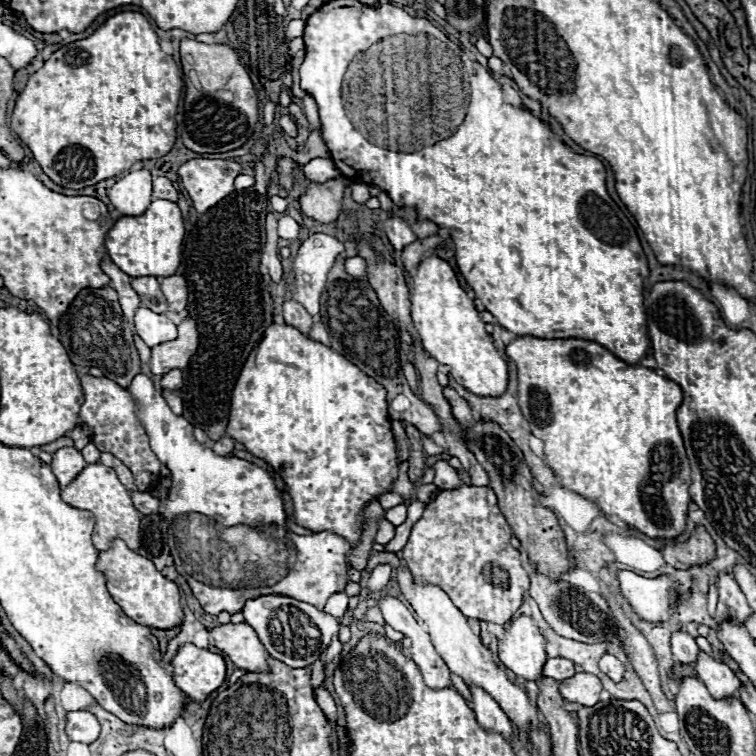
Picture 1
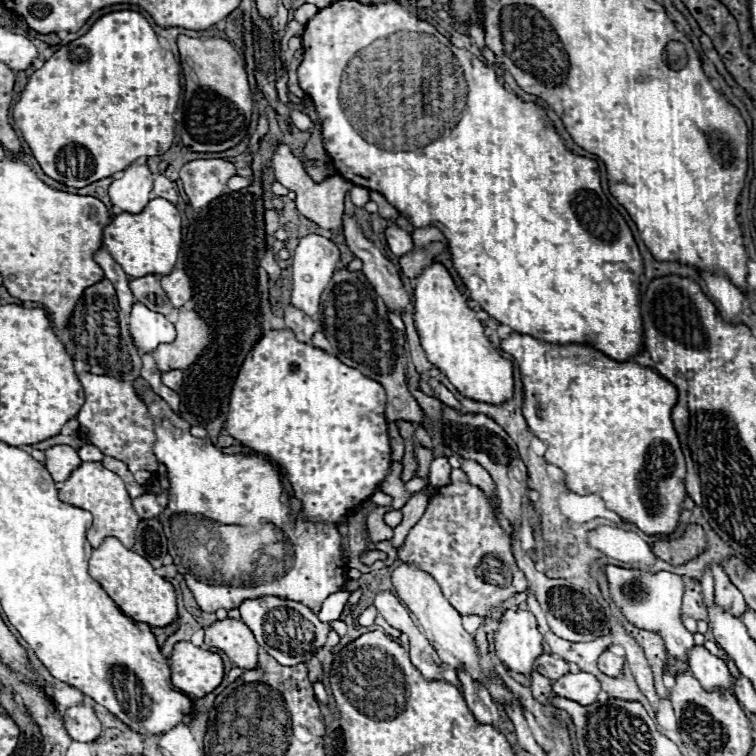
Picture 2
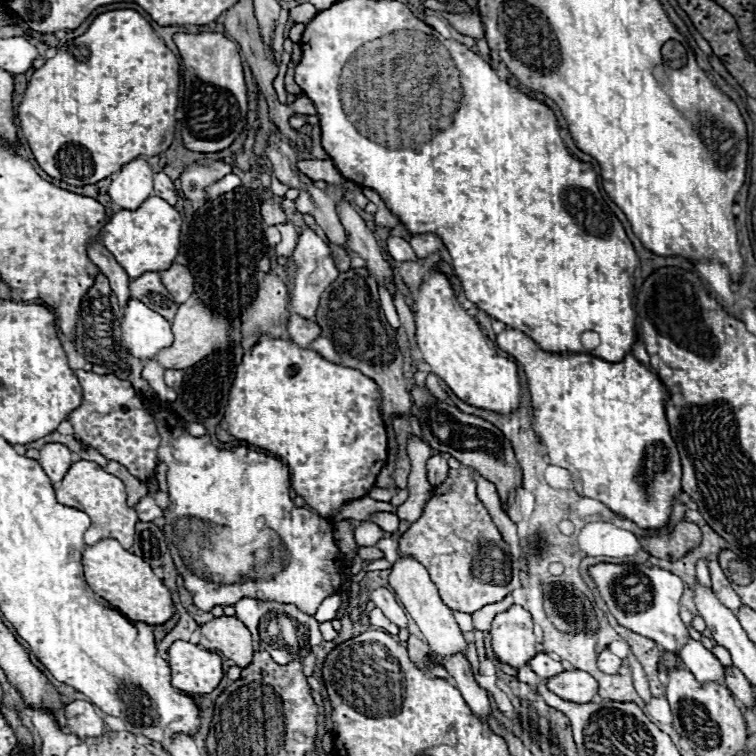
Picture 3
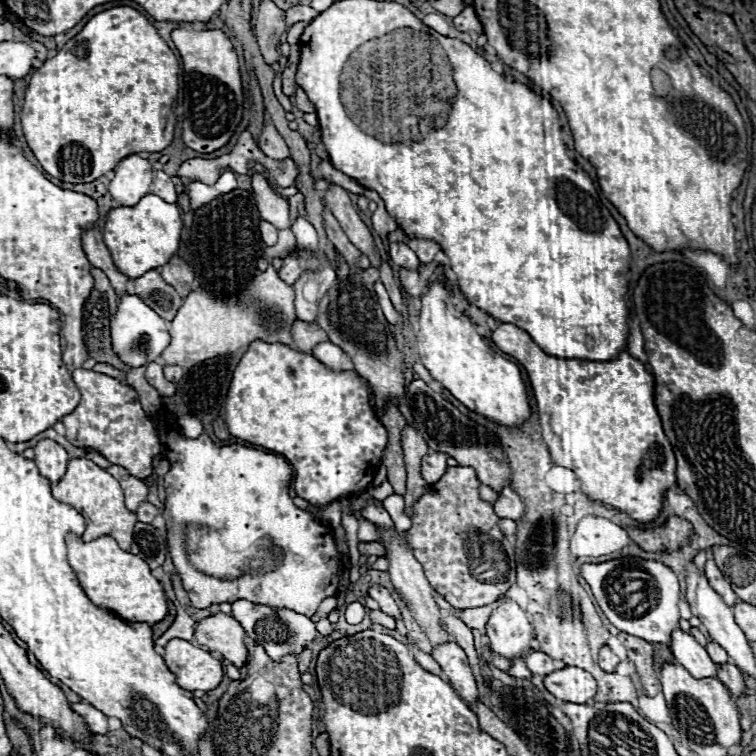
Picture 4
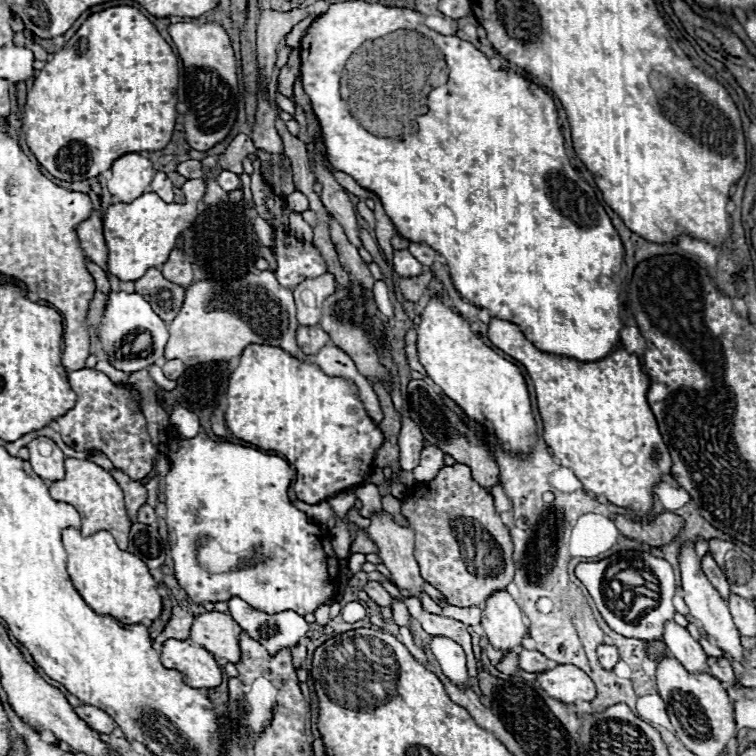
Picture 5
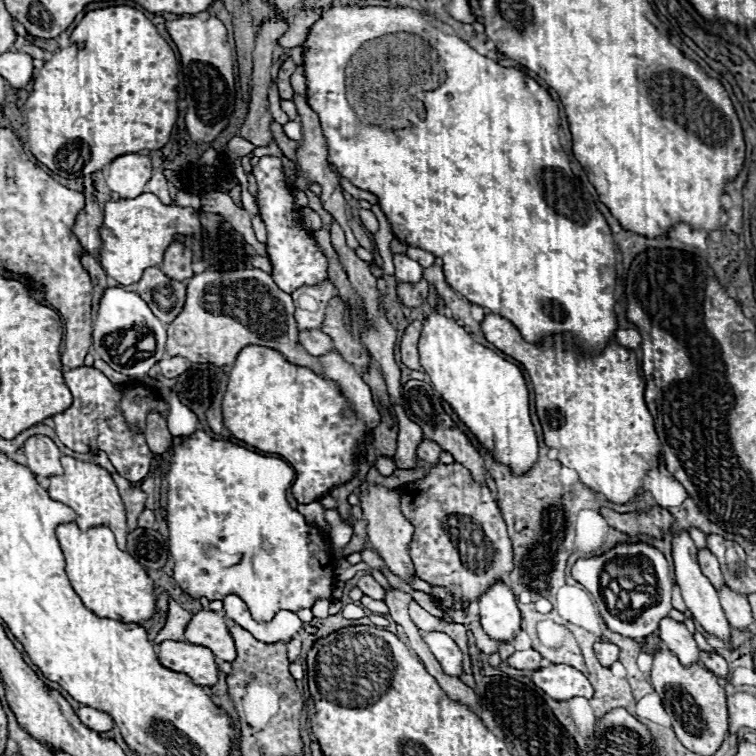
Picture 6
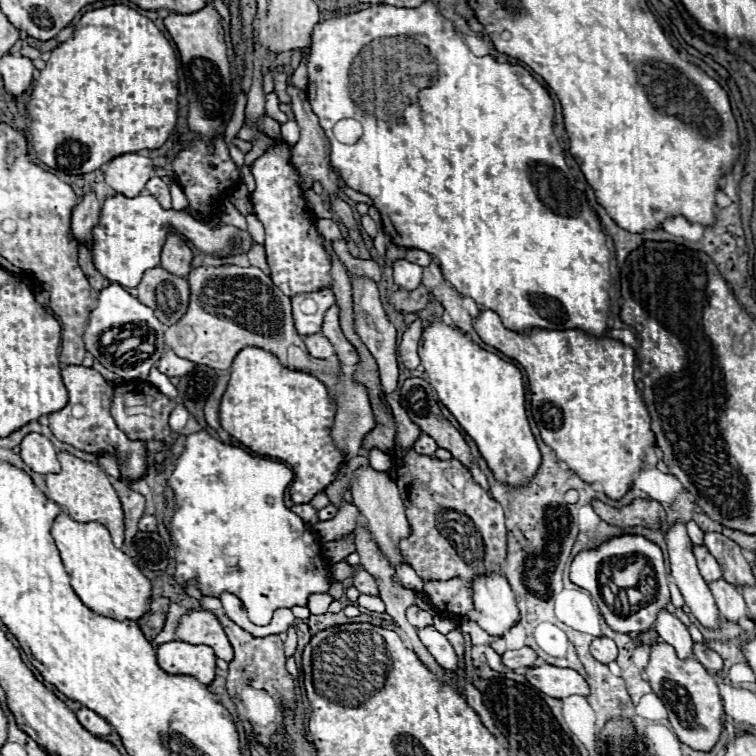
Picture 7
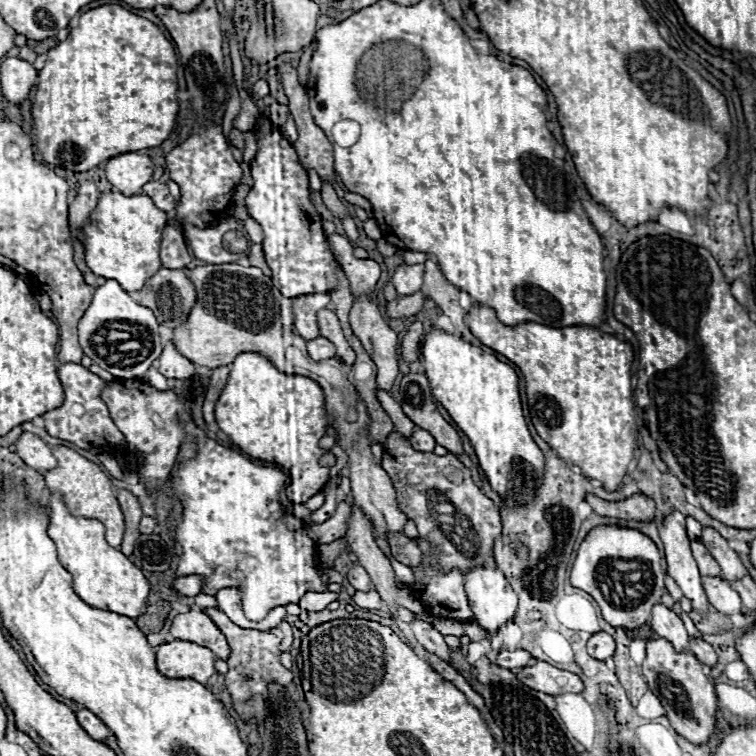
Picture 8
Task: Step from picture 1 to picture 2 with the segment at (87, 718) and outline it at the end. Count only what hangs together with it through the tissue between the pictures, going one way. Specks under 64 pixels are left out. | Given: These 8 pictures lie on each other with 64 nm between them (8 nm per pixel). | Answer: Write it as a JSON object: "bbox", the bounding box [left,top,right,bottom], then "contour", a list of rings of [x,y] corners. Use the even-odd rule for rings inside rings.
{"bbox":[64,706,100,742],"contour":[[[74,706],[64,714],[64,726],[72,740],[94,742],[100,736],[100,720],[90,706]]]}

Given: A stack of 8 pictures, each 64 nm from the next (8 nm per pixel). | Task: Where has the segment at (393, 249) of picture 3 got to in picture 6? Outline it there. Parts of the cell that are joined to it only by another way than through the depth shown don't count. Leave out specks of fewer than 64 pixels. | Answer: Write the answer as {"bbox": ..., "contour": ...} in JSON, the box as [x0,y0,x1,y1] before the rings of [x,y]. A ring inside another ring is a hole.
{"bbox":[394,254,424,284],"contour":[[[394,254],[394,266],[396,266],[394,276],[396,276],[398,282],[416,284],[422,278],[422,272],[424,272],[424,268],[416,260],[408,258],[406,254]]]}

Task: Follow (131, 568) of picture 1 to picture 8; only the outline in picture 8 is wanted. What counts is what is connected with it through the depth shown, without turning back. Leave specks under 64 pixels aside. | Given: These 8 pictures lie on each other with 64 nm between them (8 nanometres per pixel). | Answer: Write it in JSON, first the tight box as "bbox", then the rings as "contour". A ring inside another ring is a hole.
{"bbox":[48,496,150,618],"contour":[[[50,496],[50,526],[48,536],[58,548],[58,560],[72,574],[76,594],[92,608],[108,610],[120,616],[138,618],[146,612],[144,600],[148,598],[150,584],[144,578],[142,570],[136,568],[128,556],[112,548],[106,542],[106,528],[94,518],[74,518],[60,496]]]}

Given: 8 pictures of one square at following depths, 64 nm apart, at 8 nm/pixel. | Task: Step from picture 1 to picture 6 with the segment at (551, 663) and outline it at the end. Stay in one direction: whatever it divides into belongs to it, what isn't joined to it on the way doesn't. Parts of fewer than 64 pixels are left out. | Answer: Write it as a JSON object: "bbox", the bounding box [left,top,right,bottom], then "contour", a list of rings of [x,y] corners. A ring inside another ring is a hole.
{"bbox":[510,650,542,670],"contour":[[[522,650],[522,652],[514,652],[510,656],[510,666],[518,668],[518,670],[534,670],[534,668],[542,668],[540,666],[542,656],[536,650]]]}

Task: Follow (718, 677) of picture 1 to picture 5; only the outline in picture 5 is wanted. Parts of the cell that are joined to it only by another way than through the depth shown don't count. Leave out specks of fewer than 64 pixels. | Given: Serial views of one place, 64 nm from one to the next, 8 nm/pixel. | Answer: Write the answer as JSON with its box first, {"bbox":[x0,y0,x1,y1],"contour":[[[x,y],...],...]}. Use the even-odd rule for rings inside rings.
{"bbox":[664,622,708,672],"contour":[[[676,622],[666,624],[664,642],[670,654],[688,670],[688,672],[708,672],[708,656],[702,646],[688,634],[686,628],[678,626]]]}

